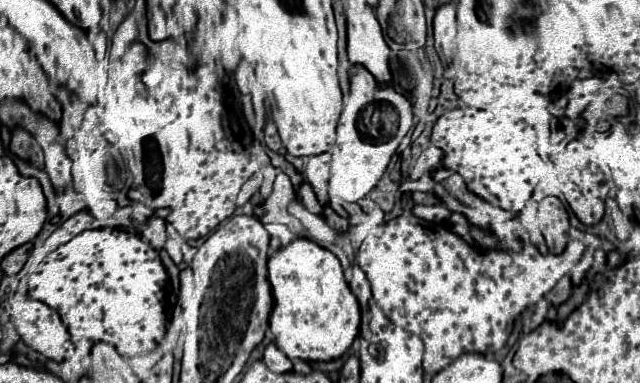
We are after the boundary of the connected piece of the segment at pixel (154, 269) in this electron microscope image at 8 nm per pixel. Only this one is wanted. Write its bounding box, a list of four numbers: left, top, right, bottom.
[27,227,169,355]

